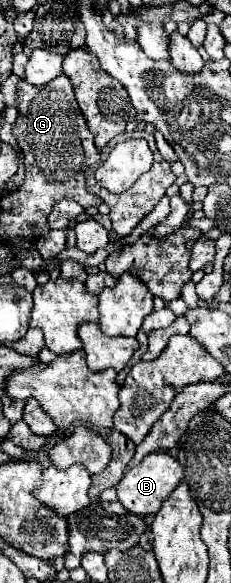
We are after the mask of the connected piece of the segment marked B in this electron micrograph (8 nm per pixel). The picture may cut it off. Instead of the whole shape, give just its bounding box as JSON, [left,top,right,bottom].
[116,451,184,515]

